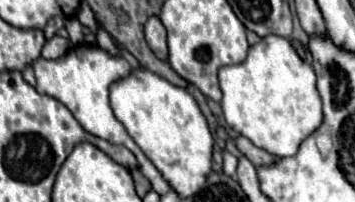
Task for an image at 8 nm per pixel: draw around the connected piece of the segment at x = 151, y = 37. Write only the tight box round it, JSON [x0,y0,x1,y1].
[145,17,167,59]

